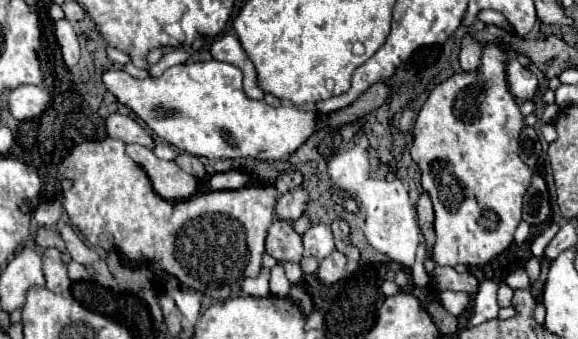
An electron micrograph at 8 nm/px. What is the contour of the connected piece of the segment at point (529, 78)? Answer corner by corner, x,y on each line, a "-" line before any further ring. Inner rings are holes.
510,59
508,61
508,85
510,85
510,91
516,99
522,99
522,101
530,101
538,95
538,79
536,75
522,67
516,59

